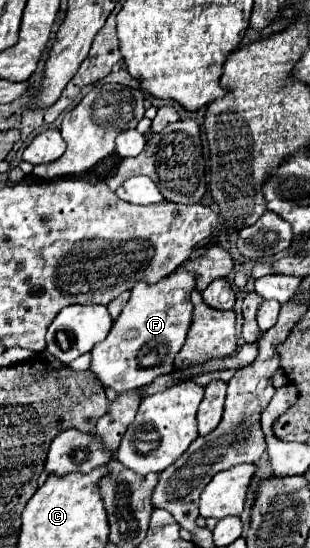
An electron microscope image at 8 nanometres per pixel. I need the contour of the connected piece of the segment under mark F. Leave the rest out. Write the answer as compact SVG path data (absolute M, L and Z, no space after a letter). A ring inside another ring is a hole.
M178 272L156 284L136 284L132 288L132 296L120 316L114 320L112 332L106 336L106 340L102 340L90 350L90 372L98 376L104 388L128 392L150 384L154 378L170 374L174 370L174 356L182 348L190 326L190 292L194 290L194 286L194 274ZM150 350L158 352L158 364L144 368L140 360Z

